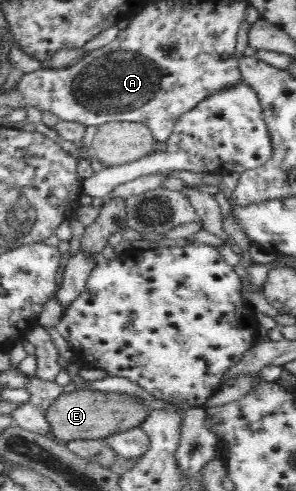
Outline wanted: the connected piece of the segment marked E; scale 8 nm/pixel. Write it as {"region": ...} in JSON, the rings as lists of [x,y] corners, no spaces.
{"region":[[[83,388],[73,392],[64,392],[45,411],[51,427],[51,437],[60,443],[78,439],[104,439],[119,431],[128,431],[130,427],[140,426],[147,418],[147,407],[135,395],[98,391]]]}

